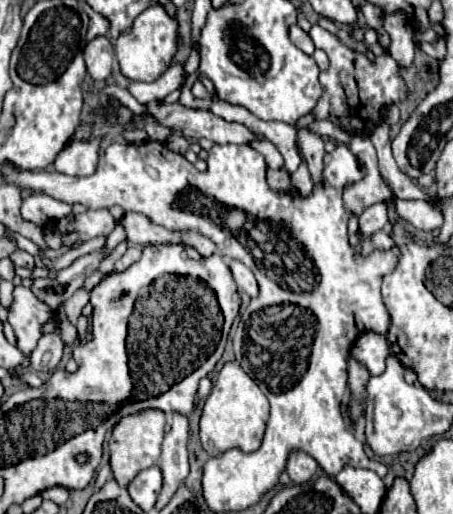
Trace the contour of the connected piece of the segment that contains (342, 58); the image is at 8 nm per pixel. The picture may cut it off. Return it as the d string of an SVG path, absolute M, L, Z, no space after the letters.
M317 28L309 30L309 36L313 44L327 52L329 56L329 70L321 72L319 80L325 88L323 96L319 98L317 106L313 108L317 118L329 118L337 126L341 126L347 132L355 132L361 136L367 136L381 120L389 104L395 104L399 100L405 100L407 88L405 82L399 76L397 62L389 56L377 56L377 62L371 64L363 54L351 52L347 46L343 46L331 32Z

